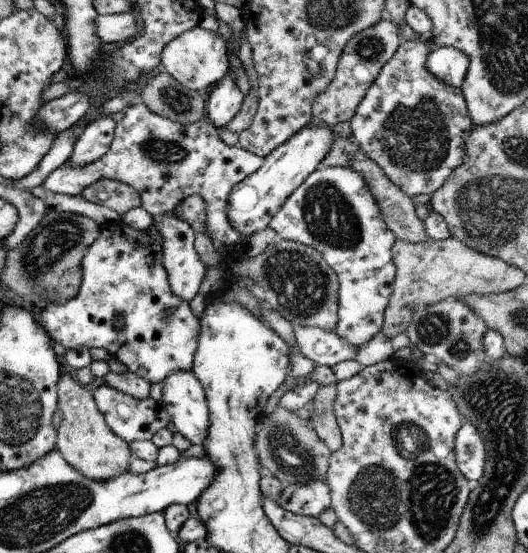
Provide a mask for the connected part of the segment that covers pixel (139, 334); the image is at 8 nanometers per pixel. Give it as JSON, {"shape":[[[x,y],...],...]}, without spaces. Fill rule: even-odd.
{"shape":[[[124,221],[106,222],[101,234],[82,258],[83,281],[80,292],[60,308],[48,308],[40,315],[42,324],[53,336],[54,342],[66,350],[74,348],[106,348],[111,356],[120,360],[148,382],[162,382],[176,370],[191,370],[200,344],[201,322],[188,304],[174,292],[164,267],[160,268],[160,246],[142,230],[128,226]],[[122,320],[122,328],[114,328],[114,322]]]}

